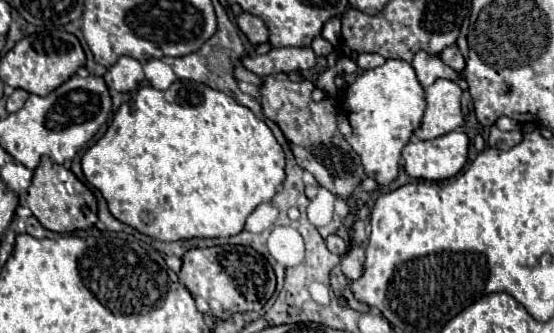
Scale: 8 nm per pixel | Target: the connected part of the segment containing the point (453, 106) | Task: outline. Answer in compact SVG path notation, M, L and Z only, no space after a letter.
M439 78L429 88L425 88L425 98L427 98L427 110L421 126L415 132L419 140L439 138L463 126L461 88L457 82Z

